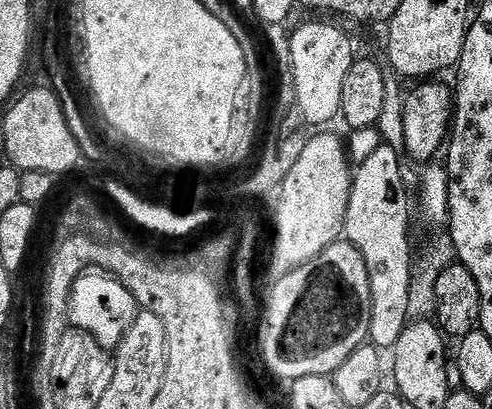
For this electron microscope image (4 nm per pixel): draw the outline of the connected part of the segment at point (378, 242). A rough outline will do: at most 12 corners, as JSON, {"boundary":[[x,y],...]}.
{"boundary":[[402,157],[356,165],[343,236],[370,275],[368,341],[395,349],[414,262]]}

